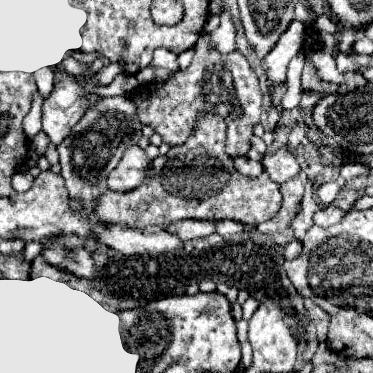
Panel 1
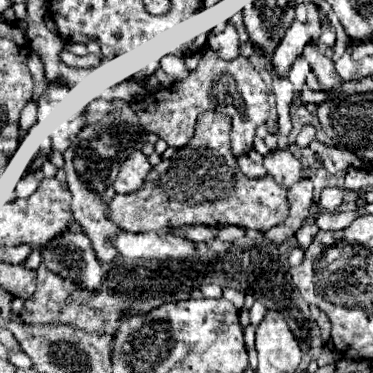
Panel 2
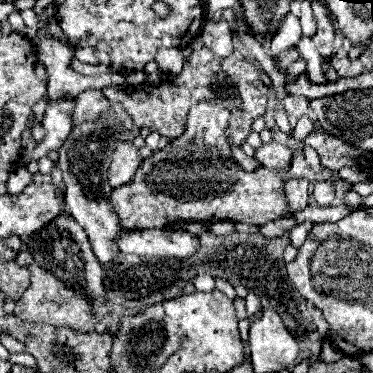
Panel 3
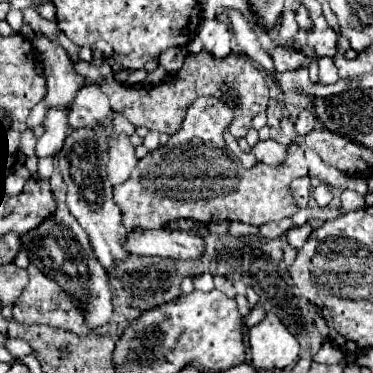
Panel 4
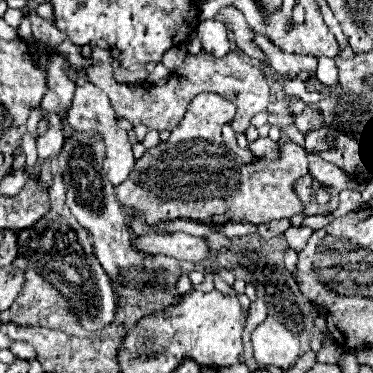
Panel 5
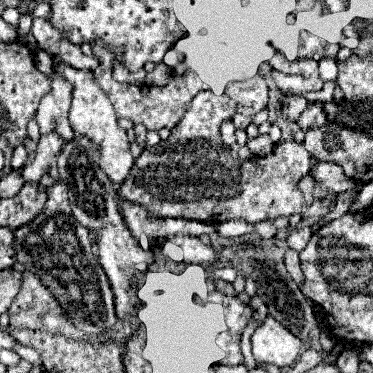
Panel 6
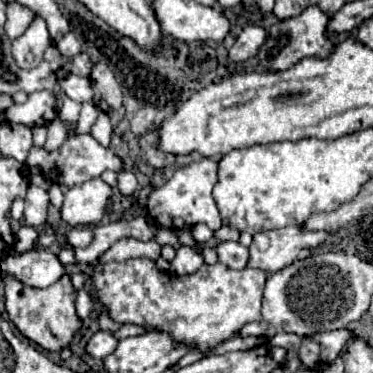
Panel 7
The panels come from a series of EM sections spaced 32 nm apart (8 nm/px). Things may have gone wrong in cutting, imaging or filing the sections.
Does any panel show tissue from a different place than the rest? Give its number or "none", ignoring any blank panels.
7

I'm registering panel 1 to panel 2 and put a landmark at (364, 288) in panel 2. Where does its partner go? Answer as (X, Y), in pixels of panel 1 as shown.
(360, 284)

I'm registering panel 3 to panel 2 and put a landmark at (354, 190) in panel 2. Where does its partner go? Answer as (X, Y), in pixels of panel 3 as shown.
(348, 184)

